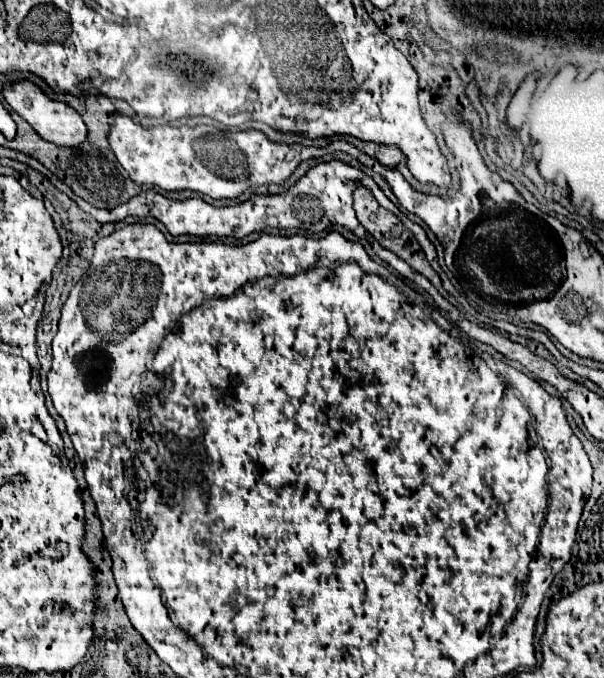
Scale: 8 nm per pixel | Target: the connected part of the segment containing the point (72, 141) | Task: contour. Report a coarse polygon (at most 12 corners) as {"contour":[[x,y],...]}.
{"contour":[[27,79],[3,97],[45,141],[77,147],[87,135],[73,107]]}

